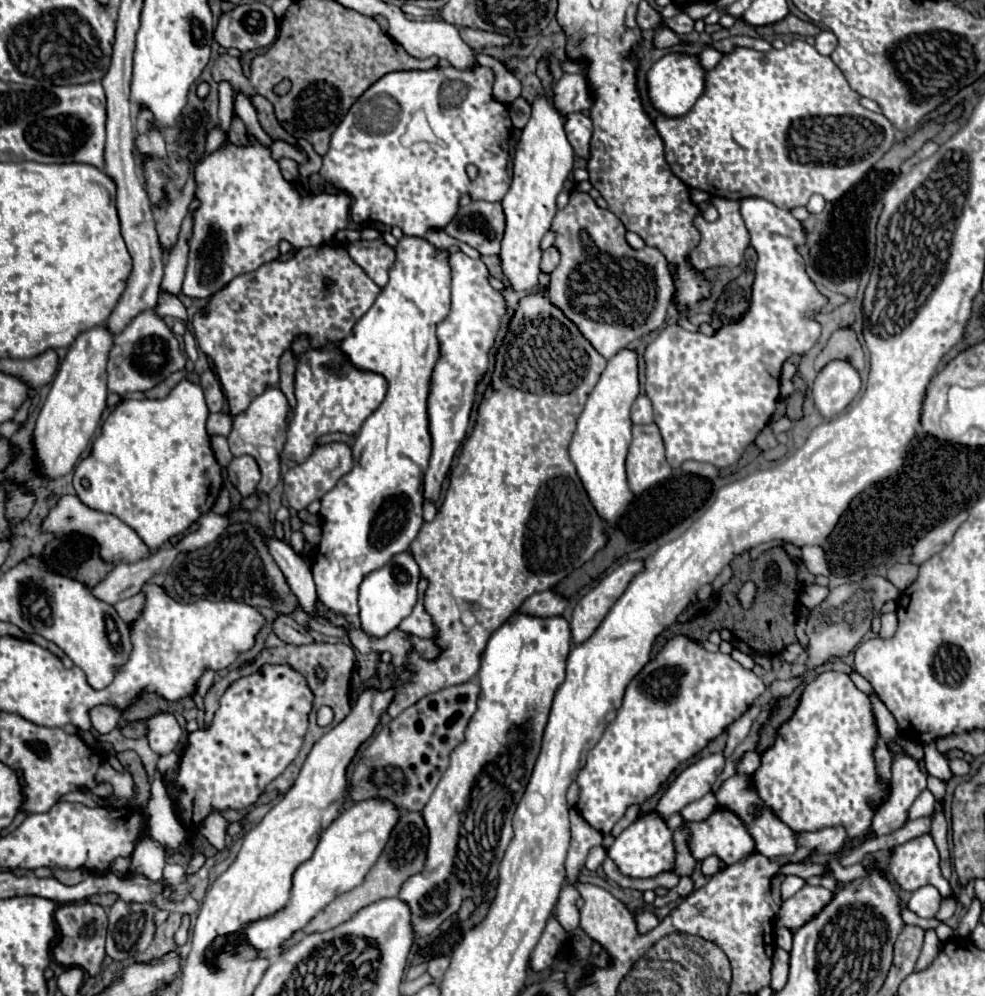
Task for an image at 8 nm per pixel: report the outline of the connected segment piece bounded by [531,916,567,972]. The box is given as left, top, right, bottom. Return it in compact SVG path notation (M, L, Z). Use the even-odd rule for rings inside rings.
M551 916L545 930L543 930L543 934L541 934L541 938L539 938L539 942L537 942L537 948L535 948L533 956L531 956L533 972L547 970L553 964L553 960L555 960L555 956L559 952L559 946L563 946L565 940L567 940L567 932L557 922L557 918Z

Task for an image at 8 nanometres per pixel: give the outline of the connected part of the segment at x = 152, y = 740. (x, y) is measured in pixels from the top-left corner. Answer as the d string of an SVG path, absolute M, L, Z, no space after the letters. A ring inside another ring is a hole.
M155 714L145 724L149 726L147 740L149 740L149 746L155 754L165 756L175 750L183 730L179 728L173 714Z

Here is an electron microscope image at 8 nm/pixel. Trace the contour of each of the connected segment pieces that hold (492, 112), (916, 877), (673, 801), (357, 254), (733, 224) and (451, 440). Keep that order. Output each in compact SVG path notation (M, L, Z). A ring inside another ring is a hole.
M451 66L391 72L377 80L335 128L319 170L325 182L349 196L351 222L363 224L373 220L387 226L399 226L407 236L425 236L427 230L441 230L453 220L461 194L469 194L473 200L503 200L511 184L511 178L507 176L507 158L513 126L507 106L493 98L493 80L493 72L485 66L479 66L475 72L459 72ZM467 164L479 168L473 182L465 174Z
M929 834L891 848L889 876L899 890L913 892L925 884L931 884L943 898L953 894L949 882L939 872L939 852Z
M711 754L685 768L659 800L657 814L667 818L673 812L685 808L687 804L703 798L707 792L711 792L711 786L715 784L723 768L725 768L723 754Z
M379 236L377 240L359 240L349 244L347 248L351 260L363 268L363 272L377 284L383 286L387 284L389 276L389 268L395 262L395 250L391 246L385 244L383 236Z
M711 198L711 202L717 208L719 218L715 222L707 222L703 216L697 216L693 220L701 238L699 238L699 244L695 246L695 250L691 252L691 262L697 262L699 270L719 268L719 266L733 268L743 260L745 248L749 246L749 234L747 234L743 218L739 214L739 202L737 200L725 200L725 198Z
M453 252L449 256L449 264L453 270L451 312L437 326L439 360L431 374L431 386L429 386L429 398L427 398L433 454L431 454L429 468L425 472L425 498L433 502L439 498L441 484L451 466L451 460L467 436L475 390L489 368L487 354L495 344L501 318L507 312L507 302L503 294L489 284L489 270L481 260L473 260L463 252Z

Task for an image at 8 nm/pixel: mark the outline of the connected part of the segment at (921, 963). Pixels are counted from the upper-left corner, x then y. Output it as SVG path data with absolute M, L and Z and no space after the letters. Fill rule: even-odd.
M927 930L927 934L925 934L925 944L923 944L923 950L921 950L921 956L919 956L917 964L915 964L915 972L925 970L925 968L935 960L935 956L937 956L939 950L941 950L941 946L943 946L943 942L935 936L935 930Z

